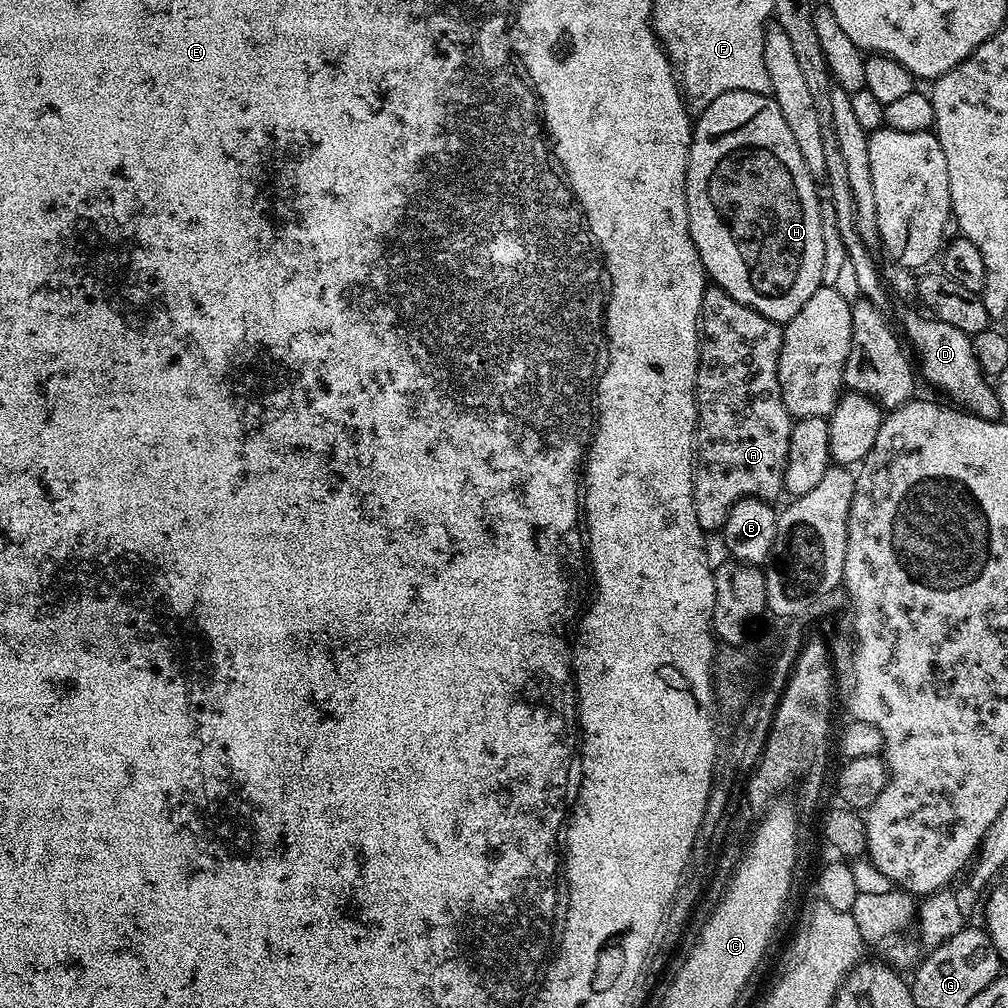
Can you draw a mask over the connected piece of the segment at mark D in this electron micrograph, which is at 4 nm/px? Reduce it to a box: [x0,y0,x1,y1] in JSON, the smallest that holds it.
[904,312,1000,420]

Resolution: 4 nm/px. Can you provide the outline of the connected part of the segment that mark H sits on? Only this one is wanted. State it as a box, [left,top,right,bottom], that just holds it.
[686,90,823,326]

